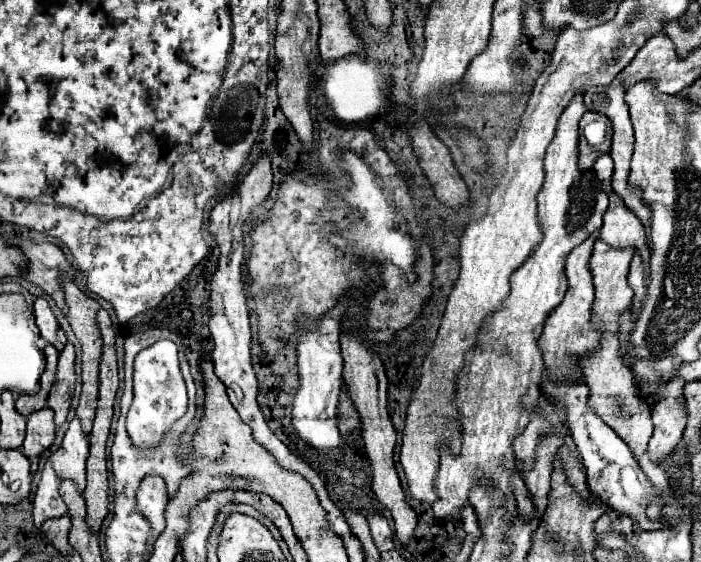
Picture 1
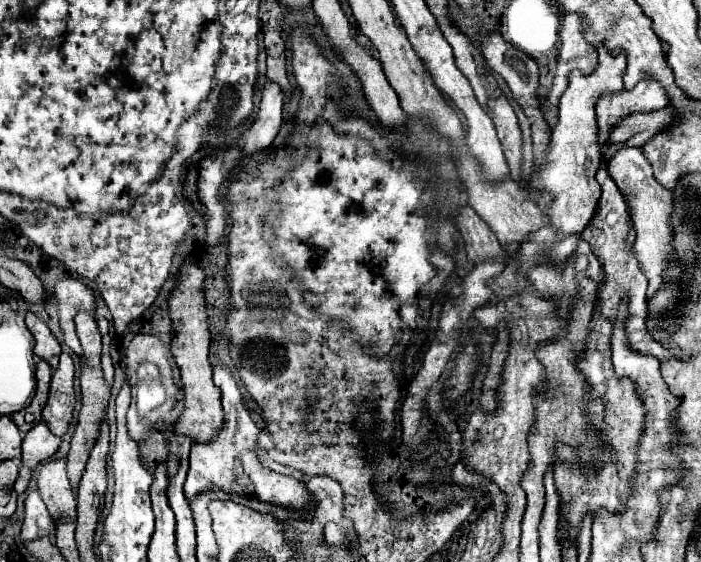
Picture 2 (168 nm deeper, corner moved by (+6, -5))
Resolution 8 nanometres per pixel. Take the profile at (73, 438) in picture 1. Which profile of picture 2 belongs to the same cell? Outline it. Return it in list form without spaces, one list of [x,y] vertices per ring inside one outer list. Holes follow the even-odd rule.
[[[55,459],[43,465],[37,477],[37,487],[55,521],[57,517],[75,517],[77,497],[67,477],[67,459]]]

